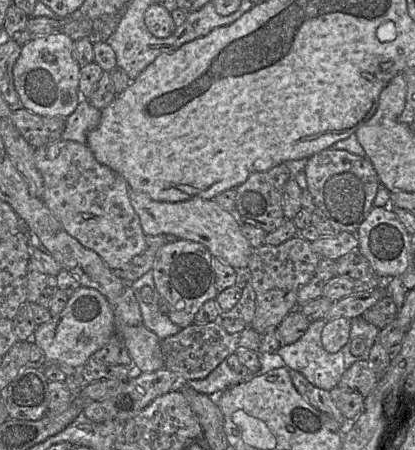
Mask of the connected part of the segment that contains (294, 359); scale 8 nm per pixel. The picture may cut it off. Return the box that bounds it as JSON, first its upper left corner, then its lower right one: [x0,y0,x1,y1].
[276,319,345,391]

